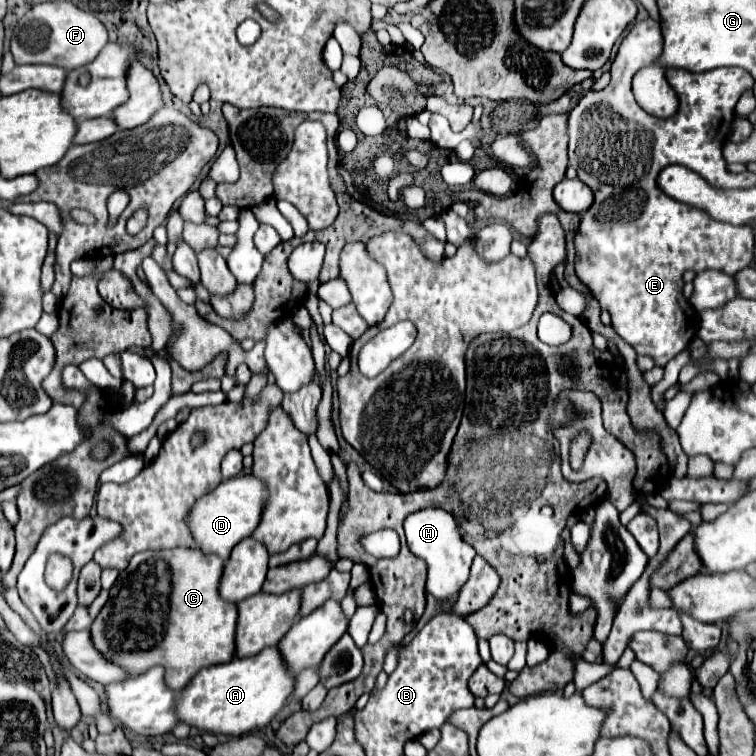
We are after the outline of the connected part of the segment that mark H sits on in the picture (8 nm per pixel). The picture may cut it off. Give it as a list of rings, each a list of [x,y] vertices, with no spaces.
[[[428,507],[407,516],[403,527],[409,549],[417,557],[425,557],[427,561],[427,567],[429,567],[427,593],[431,593],[439,601],[447,601],[459,595],[459,591],[463,589],[463,583],[467,583],[467,575],[471,571],[475,549],[461,539],[453,515],[441,508]]]

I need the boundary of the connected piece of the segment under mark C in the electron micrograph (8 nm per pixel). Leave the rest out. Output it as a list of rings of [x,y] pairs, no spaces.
[[[175,547],[175,549],[163,549],[163,551],[141,551],[137,555],[133,555],[131,563],[127,569],[123,569],[115,581],[115,585],[109,589],[109,601],[103,605],[103,609],[99,611],[99,615],[95,617],[93,625],[91,625],[91,641],[95,643],[95,649],[101,655],[107,655],[107,659],[111,659],[111,663],[119,663],[119,667],[123,667],[127,673],[131,675],[139,675],[155,665],[163,665],[165,667],[165,683],[167,687],[171,687],[173,691],[183,691],[185,685],[191,681],[191,677],[203,669],[203,667],[211,667],[211,665],[219,665],[219,663],[227,663],[233,659],[235,655],[235,623],[237,623],[237,607],[235,603],[227,603],[219,597],[219,579],[223,573],[223,559],[217,555],[203,555],[199,549],[183,549],[183,547]]]

